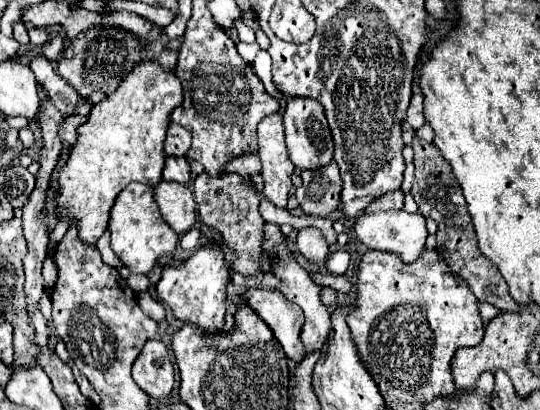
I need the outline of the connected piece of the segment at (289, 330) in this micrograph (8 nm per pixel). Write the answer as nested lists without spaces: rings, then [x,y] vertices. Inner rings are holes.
[[[249,289],[245,293],[247,305],[259,313],[263,321],[273,329],[273,335],[283,345],[287,357],[295,363],[301,363],[305,357],[305,345],[299,341],[303,327],[303,311],[287,301],[279,291],[269,289]]]

